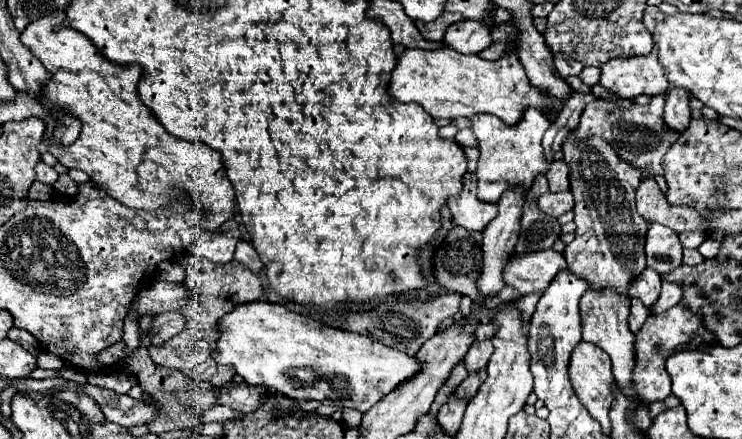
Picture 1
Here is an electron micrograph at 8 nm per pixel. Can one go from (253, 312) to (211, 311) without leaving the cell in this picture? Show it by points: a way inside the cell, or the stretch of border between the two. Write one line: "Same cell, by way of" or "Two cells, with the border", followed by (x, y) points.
Two cells, with the border (215, 351), (219, 341), (219, 329), (217, 326), (223, 314), (231, 313), (237, 306), (259, 299)

